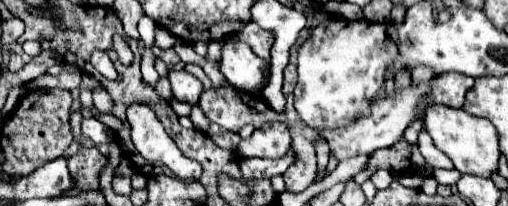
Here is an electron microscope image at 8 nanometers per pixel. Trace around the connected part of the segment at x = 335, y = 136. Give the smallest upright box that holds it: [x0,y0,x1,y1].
[319,72,475,160]

